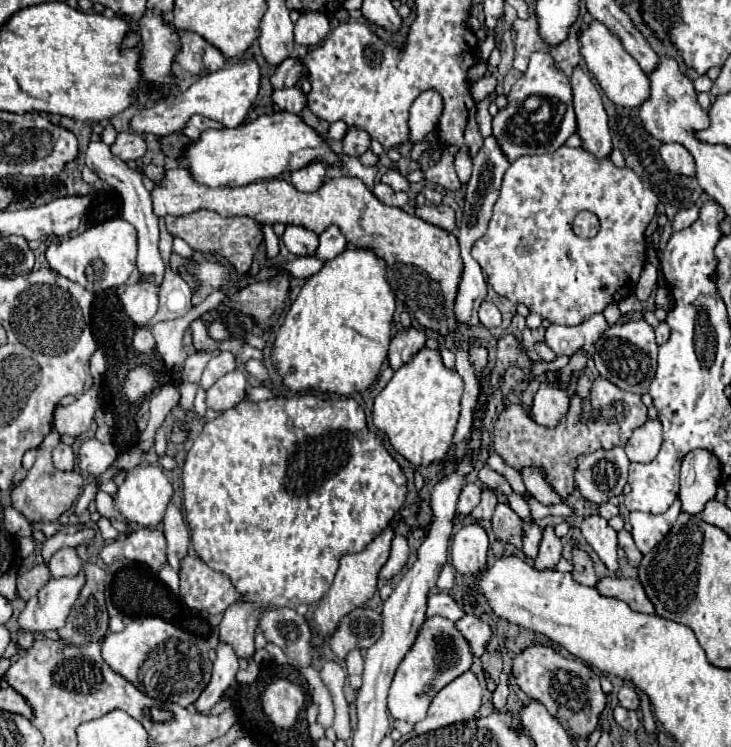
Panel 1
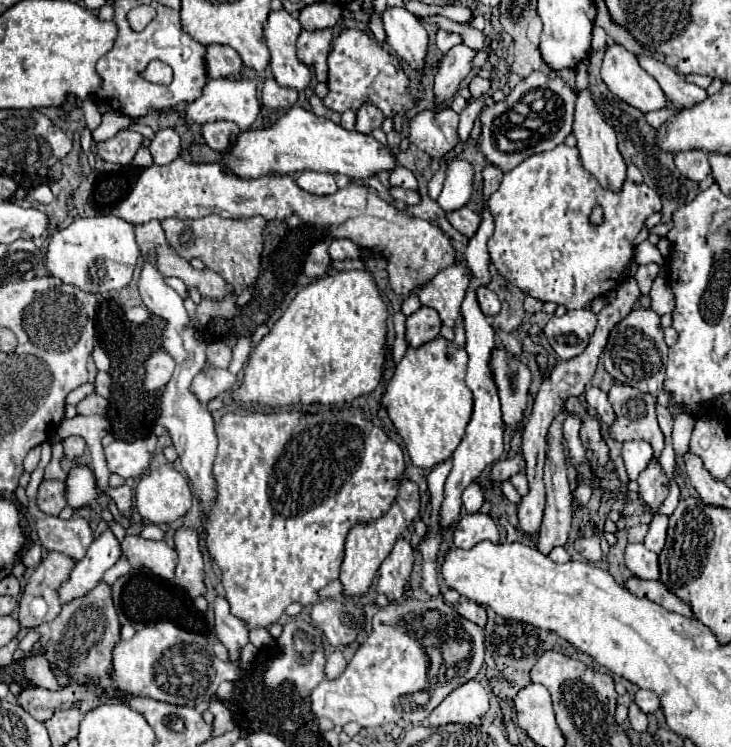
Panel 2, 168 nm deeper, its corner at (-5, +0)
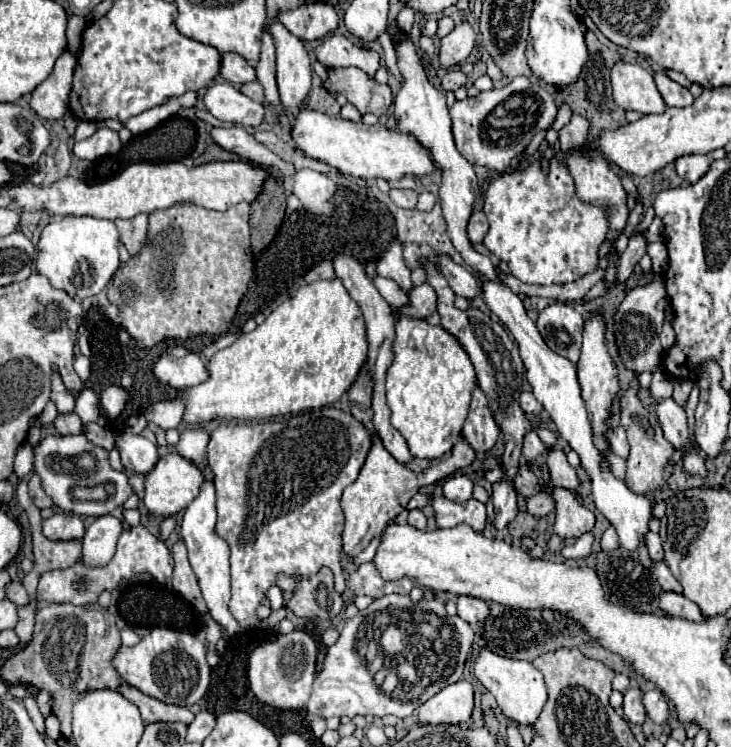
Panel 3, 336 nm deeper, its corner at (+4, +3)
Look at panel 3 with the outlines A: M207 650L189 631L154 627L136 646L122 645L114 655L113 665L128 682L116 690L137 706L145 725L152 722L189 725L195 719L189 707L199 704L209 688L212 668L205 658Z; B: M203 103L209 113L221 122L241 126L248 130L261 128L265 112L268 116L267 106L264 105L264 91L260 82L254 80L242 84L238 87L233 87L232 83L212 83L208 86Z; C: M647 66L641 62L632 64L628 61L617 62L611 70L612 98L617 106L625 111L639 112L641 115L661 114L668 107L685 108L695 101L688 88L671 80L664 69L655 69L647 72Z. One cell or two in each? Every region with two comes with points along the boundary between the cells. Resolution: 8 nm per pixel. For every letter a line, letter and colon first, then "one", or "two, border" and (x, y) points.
A: two, border (127, 685), (132, 685), (165, 703), (188, 707)
B: two, border (237, 88), (253, 100), (263, 103)
C: two, border (653, 70), (654, 84), (667, 107)

